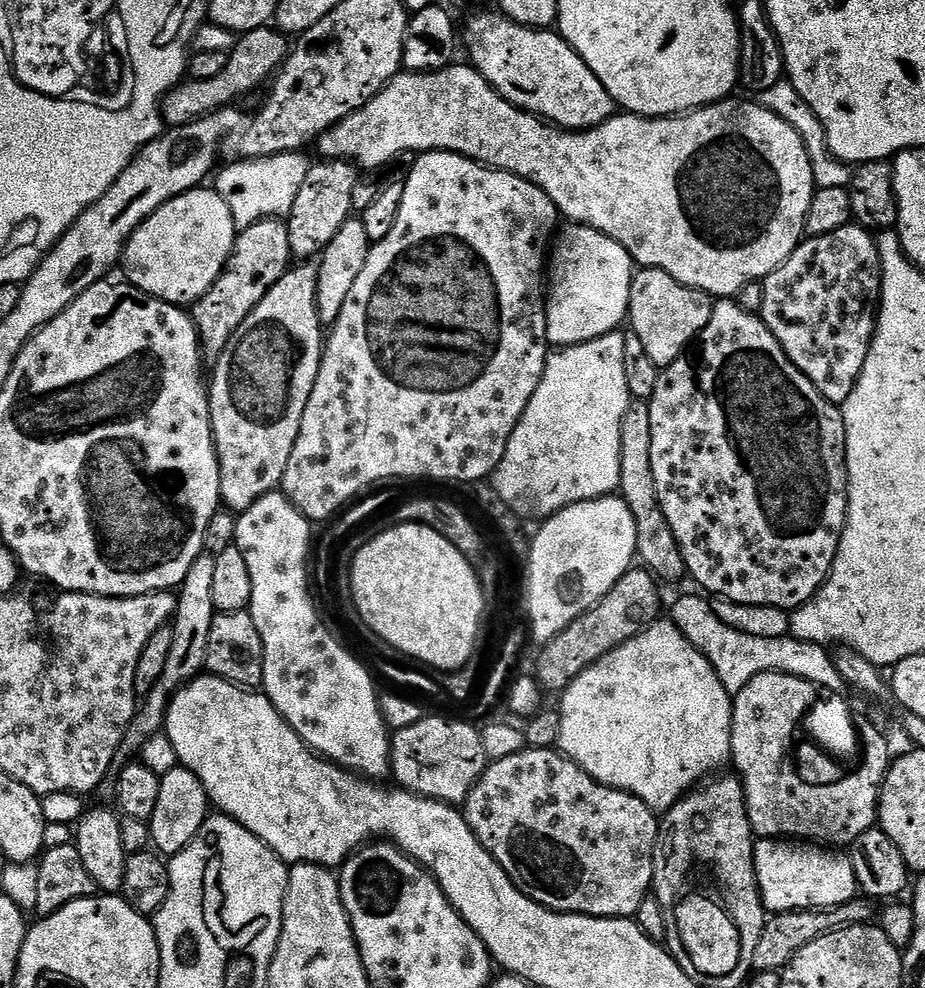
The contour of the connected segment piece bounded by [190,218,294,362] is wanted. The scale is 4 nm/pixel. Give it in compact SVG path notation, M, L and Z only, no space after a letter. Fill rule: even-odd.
M283 219L260 220L254 226L243 229L236 237L232 256L214 282L214 286L203 298L191 305L190 315L196 324L196 333L200 335L200 346L205 357L215 362L226 350L234 330L246 322L250 310L262 302L262 298L288 271L294 257L290 250L288 225Z

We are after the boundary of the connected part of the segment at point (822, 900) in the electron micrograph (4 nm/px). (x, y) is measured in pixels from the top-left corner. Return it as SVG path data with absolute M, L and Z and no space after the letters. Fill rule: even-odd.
M760 838L755 841L754 870L760 887L760 901L769 913L802 912L805 910L827 910L837 908L857 899L858 885L854 866L843 851L833 850L815 842L801 842L791 838Z

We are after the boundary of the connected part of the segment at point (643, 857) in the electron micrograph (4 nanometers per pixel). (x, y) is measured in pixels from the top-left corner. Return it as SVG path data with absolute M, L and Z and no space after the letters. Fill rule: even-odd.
M521 747L510 758L493 760L488 769L478 778L474 790L470 790L467 800L462 805L465 820L468 821L470 830L482 842L482 846L506 870L506 874L512 880L522 894L526 894L534 902L546 906L551 912L570 912L577 916L603 916L605 918L632 918L635 917L638 906L642 906L644 899L652 892L652 859L654 858L654 846L656 835L660 829L657 813L646 807L637 796L631 796L617 788L608 788L598 783L582 766L578 766L570 757L555 747L531 748Z

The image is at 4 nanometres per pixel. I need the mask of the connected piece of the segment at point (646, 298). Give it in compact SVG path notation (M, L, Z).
M640 268L633 275L630 286L630 330L638 334L646 354L650 354L650 358L654 358L656 365L663 370L692 347L706 322L710 322L713 303L713 297L707 292L686 286L662 270Z

